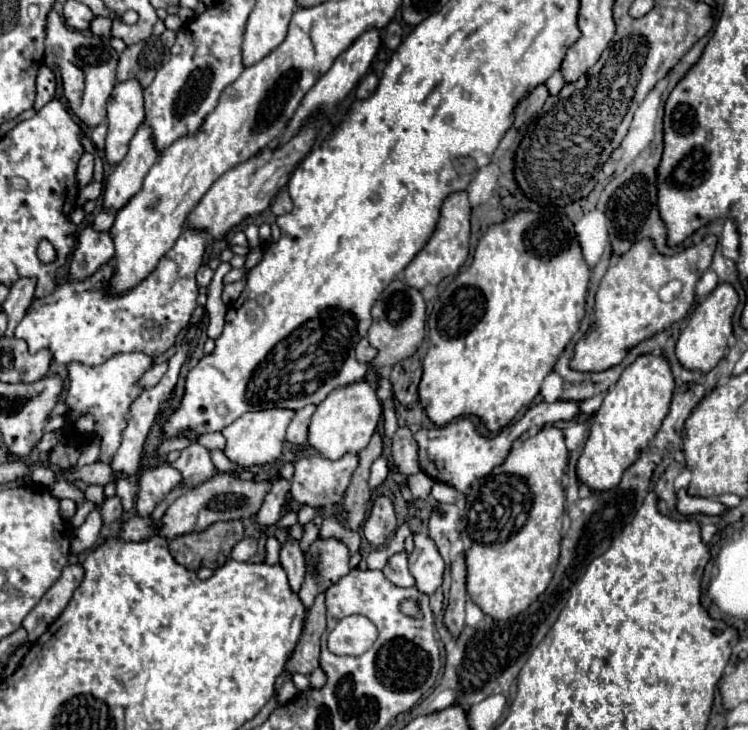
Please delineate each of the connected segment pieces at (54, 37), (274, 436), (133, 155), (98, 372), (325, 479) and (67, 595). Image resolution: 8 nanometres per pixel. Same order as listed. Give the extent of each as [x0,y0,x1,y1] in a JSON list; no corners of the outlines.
[[44,9,118,127],[222,409,294,467],[104,123,158,209],[64,351,154,465],[292,453,358,507],[24,565,82,641]]

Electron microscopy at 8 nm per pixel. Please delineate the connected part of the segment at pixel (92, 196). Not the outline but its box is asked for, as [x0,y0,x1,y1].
[77,181,103,206]

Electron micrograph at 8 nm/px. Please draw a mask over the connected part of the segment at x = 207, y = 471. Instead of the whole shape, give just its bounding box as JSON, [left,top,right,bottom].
[172,443,216,489]

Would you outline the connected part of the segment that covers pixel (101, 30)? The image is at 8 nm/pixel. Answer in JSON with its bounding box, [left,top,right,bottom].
[90,17,112,37]

